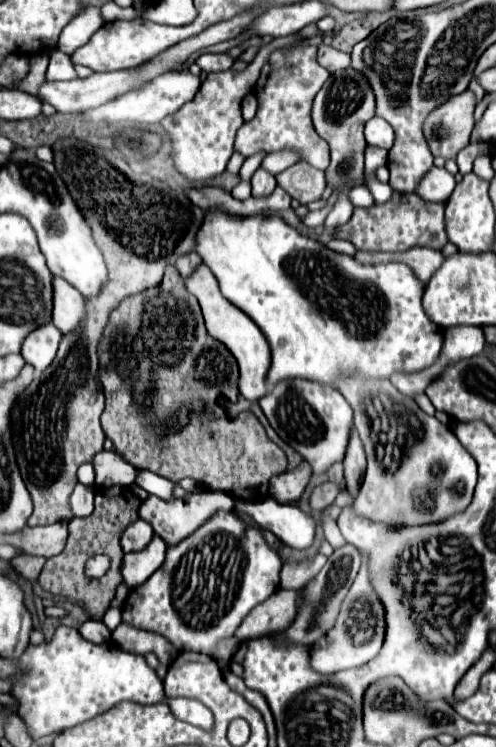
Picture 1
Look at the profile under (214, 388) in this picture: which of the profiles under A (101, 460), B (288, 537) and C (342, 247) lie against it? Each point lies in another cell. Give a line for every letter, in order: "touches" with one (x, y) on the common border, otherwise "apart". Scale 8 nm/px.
A: touches (126, 460)
B: touches (250, 500)
C: apart

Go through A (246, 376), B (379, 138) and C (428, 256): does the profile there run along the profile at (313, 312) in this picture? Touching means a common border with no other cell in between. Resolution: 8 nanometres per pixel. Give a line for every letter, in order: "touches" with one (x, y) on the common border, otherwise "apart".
A: touches (246, 315)
B: apart
C: touches (410, 269)

